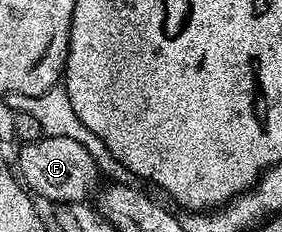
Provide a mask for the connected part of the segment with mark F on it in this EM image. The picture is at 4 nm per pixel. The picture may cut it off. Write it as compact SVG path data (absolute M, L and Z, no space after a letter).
M43 135L40 140L25 141L21 147L18 152L16 172L21 183L35 197L43 196L44 199L51 200L51 205L54 206L71 204L85 201L89 197L86 195L90 191L93 193L99 187L100 173L96 162L92 154L88 154L88 150L80 146L80 142L75 142L72 138Z

